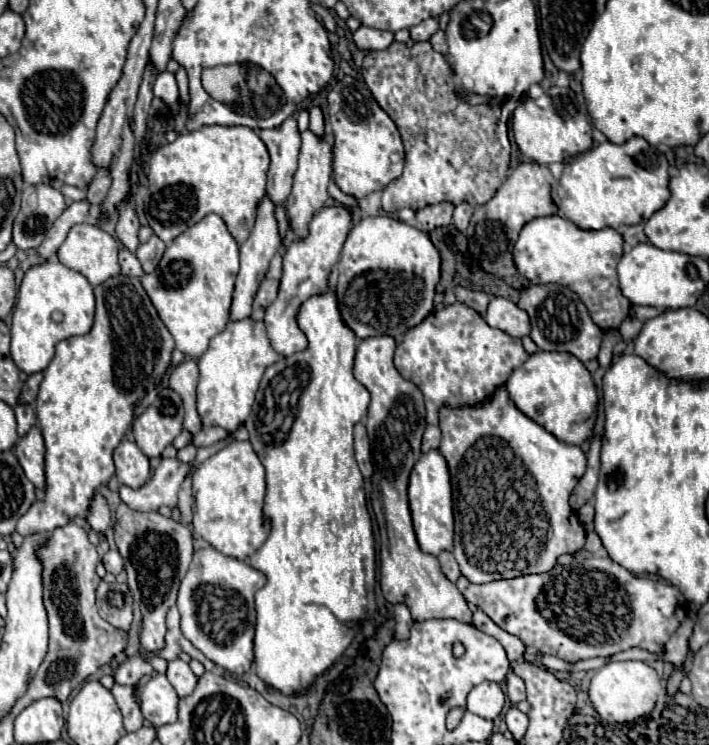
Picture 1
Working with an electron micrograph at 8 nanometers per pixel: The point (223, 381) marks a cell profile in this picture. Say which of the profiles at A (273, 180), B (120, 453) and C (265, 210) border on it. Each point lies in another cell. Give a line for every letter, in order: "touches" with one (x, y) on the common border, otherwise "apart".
A: apart
B: apart
C: touches (240, 320)

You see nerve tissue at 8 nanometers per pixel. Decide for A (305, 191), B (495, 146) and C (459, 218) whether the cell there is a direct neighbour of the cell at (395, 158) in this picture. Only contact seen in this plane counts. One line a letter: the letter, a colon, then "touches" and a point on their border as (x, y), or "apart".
A: touches (332, 156)
B: touches (394, 124)
C: apart

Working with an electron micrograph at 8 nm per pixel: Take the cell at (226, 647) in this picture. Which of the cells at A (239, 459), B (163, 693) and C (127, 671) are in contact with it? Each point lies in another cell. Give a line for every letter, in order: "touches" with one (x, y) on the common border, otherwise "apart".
A: touches (225, 554)
B: apart
C: apart

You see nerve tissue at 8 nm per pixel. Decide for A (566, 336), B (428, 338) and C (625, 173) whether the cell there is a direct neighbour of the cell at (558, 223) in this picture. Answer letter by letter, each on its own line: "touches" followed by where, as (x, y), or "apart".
A: touches (578, 296)
B: apart
C: touches (582, 228)

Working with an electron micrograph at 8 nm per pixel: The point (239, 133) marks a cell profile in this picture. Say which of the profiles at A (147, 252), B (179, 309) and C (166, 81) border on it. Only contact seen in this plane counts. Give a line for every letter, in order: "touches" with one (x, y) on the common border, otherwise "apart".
A: touches (160, 238)
B: touches (203, 218)
C: apart

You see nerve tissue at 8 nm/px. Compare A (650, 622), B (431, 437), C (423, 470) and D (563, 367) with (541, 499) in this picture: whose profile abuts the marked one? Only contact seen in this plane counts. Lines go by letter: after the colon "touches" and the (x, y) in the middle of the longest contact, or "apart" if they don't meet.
A: touches (507, 578)
B: touches (441, 436)
C: touches (450, 484)
D: touches (537, 422)

